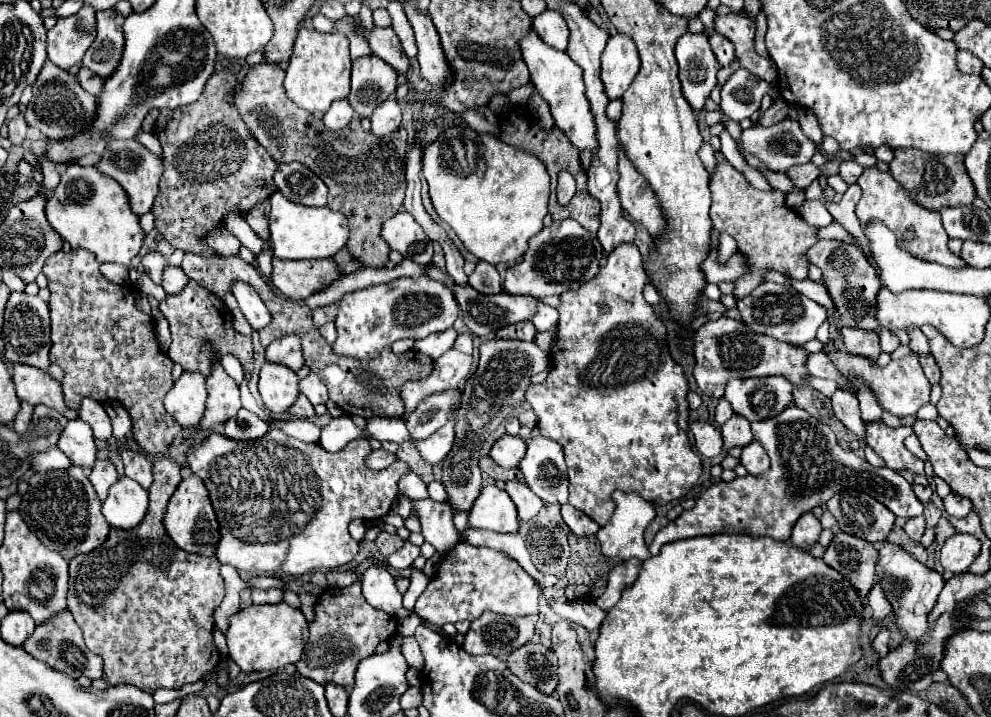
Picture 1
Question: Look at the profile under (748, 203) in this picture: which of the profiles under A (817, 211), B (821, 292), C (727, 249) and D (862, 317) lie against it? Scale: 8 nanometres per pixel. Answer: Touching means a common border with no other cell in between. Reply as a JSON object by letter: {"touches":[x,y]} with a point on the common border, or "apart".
{"A":{"touches":[805,220]},"B":{"touches":[797,278]},"C":{"touches":[732,238]},"D":{"touches":[807,250]}}

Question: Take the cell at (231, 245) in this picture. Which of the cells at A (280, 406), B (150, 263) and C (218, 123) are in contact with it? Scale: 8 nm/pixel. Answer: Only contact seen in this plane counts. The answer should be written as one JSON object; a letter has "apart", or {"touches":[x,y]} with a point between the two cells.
{"A":"apart","B":"apart","C":{"touches":[207,244]}}

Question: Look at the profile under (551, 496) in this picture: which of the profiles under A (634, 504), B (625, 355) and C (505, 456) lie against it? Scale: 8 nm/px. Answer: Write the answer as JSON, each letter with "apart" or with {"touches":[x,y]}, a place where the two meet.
{"A":"apart","B":{"touches":[564,458]},"C":{"touches":[524,455]}}

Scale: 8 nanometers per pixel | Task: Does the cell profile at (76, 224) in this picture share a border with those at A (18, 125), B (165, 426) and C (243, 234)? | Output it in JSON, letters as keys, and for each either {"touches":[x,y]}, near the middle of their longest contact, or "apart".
{"A":"apart","B":{"touches":[90,252]},"C":"apart"}

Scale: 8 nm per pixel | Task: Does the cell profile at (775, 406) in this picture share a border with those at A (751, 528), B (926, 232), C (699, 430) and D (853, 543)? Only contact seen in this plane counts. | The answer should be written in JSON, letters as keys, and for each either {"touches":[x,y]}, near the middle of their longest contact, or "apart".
{"A":{"touches":[772,417]},"B":"apart","C":"apart","D":"apart"}

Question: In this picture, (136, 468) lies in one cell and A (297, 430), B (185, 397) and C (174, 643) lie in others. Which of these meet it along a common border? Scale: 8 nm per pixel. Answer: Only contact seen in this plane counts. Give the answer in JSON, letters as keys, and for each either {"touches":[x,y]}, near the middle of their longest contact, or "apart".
{"A":"apart","B":"apart","C":{"touches":[151,475]}}

